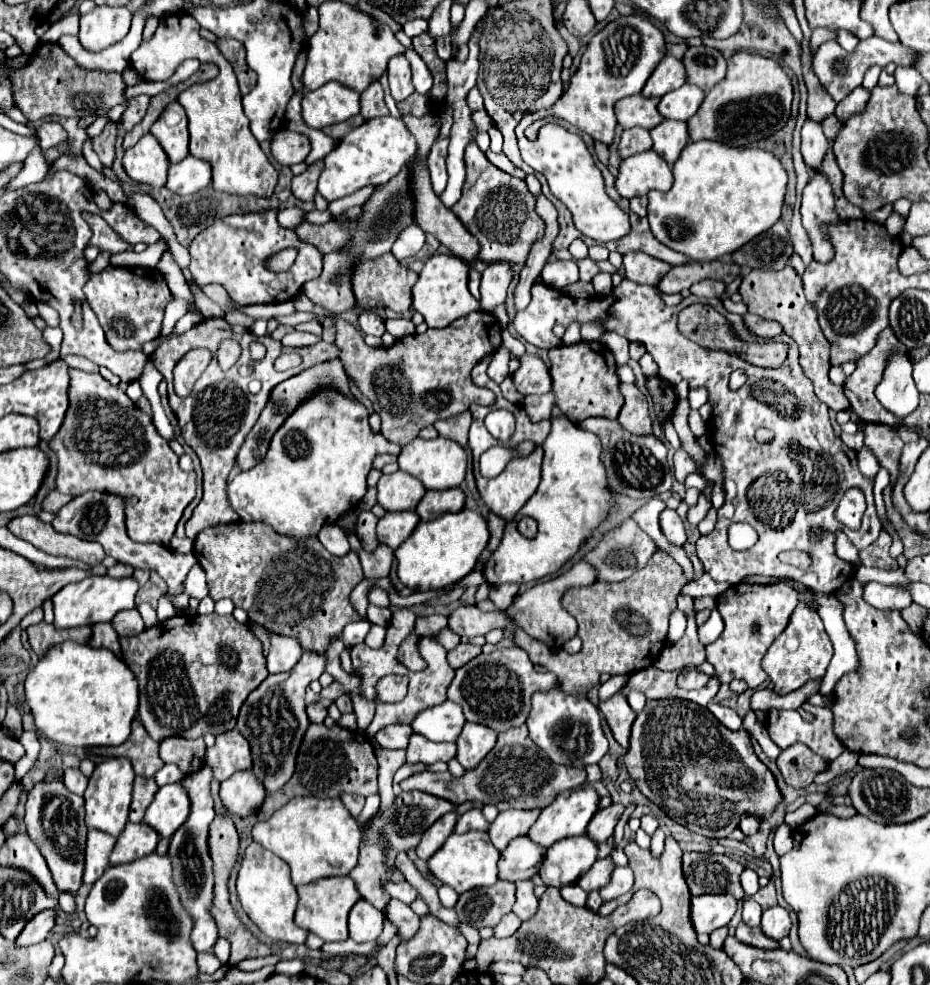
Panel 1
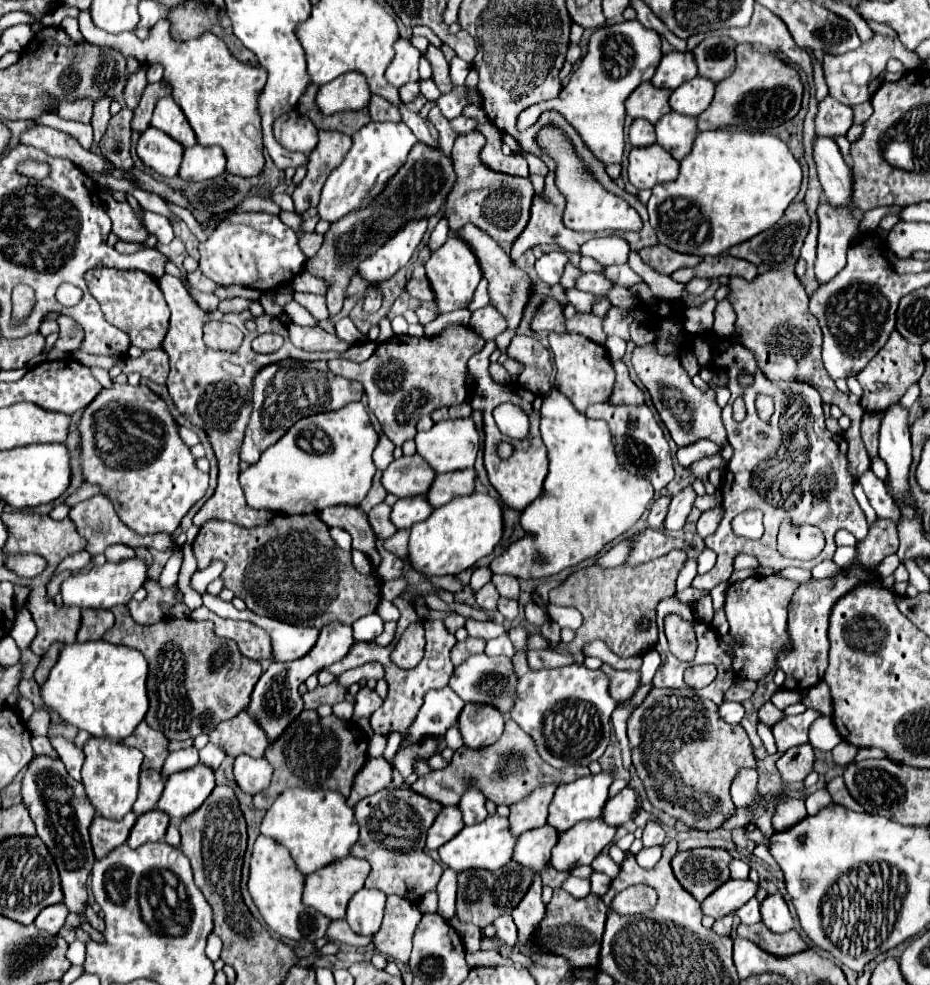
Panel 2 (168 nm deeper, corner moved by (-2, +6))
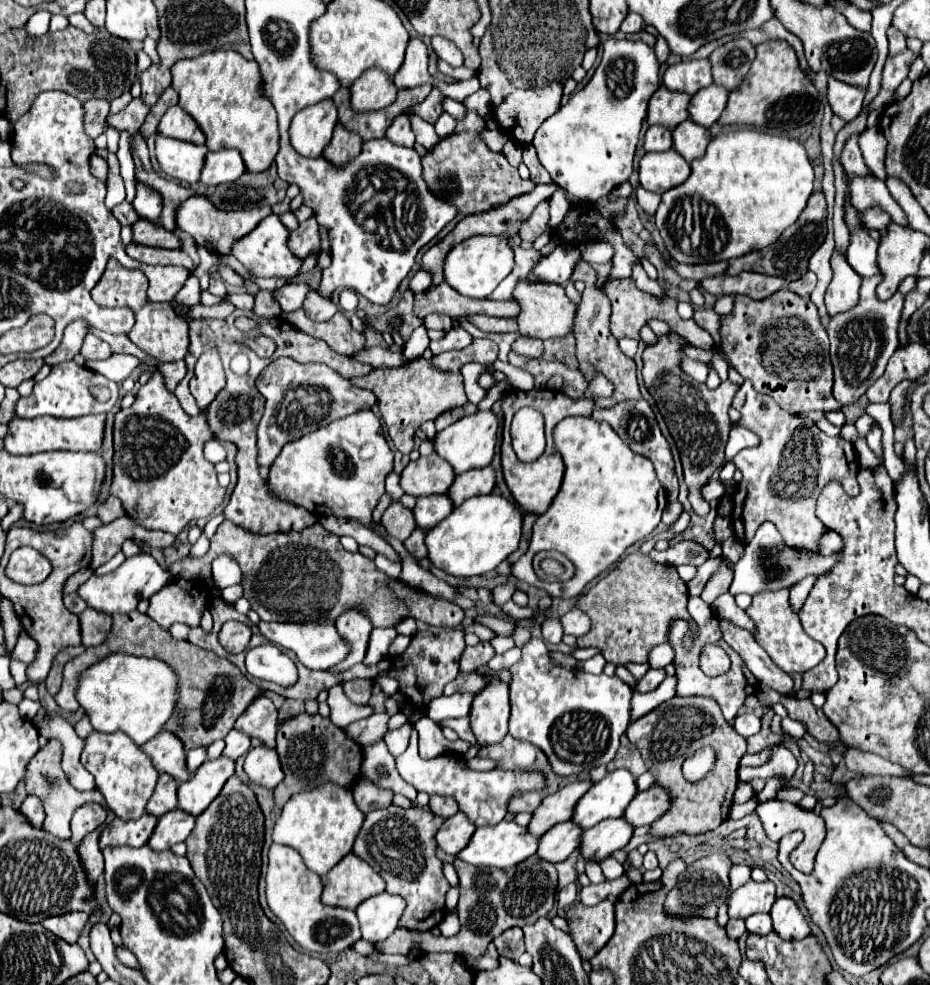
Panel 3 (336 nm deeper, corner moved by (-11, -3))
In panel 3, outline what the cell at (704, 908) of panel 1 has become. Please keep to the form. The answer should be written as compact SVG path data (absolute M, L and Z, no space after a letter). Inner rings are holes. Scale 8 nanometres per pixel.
M749 881L747 885L731 891L727 901L729 919L747 919L753 913L771 911L775 903L775 885L771 881Z

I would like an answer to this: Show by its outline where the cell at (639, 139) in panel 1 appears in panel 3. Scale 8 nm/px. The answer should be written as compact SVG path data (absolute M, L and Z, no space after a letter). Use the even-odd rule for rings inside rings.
M649 127L643 141L645 151L669 151L671 149L671 129L667 127Z

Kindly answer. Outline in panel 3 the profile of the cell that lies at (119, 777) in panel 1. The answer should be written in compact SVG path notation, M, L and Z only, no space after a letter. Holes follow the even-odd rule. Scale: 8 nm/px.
M93 731L85 741L81 753L83 767L95 777L97 789L107 801L107 807L123 821L139 819L145 813L145 805L155 789L159 773L155 771L149 755L145 755L125 733L97 733Z

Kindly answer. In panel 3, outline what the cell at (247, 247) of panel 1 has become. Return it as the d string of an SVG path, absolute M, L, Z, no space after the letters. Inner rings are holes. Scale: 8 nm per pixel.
M269 215L265 217L251 233L247 233L247 237L241 237L239 241L235 241L231 255L255 277L293 277L299 273L299 269L303 267L303 259L295 257L295 253L291 253L289 245L289 231L287 227L281 223L281 219L277 215Z

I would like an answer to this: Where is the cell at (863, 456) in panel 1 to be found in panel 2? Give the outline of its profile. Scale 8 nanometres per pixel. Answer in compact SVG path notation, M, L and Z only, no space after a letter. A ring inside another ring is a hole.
M866 470L860 480L858 480L872 504L872 508L876 510L876 514L880 518L890 518L890 520L898 520L898 508L894 508L894 502L890 500L884 482L880 478L874 476L872 470Z

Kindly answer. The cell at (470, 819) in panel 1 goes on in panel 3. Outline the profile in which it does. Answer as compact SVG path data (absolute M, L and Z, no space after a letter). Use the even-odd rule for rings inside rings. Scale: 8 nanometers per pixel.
M413 728L409 745L405 752L395 758L396 767L402 778L413 785L417 791L425 791L427 795L449 795L459 803L459 811L463 811L475 827L497 825L503 821L507 813L507 803L513 793L539 789L543 785L541 773L511 773L501 769L491 769L485 773L469 771L463 767L463 759L457 753L443 753L435 759L422 759L418 749L418 732Z

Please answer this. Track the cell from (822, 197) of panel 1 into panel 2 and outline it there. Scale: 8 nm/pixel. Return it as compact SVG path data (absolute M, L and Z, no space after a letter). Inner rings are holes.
M830 204L818 208L820 236L816 258L816 280L820 284L830 282L846 266L846 250L850 248L850 236L858 230L858 216L850 210L836 210Z

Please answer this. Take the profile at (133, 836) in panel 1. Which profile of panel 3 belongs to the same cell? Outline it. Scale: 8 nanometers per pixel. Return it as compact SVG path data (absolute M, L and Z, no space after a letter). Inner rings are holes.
M179 809L169 811L157 821L157 827L155 827L151 839L147 841L147 845L155 851L171 849L175 843L181 843L189 837L193 825L195 825L193 815L179 813Z

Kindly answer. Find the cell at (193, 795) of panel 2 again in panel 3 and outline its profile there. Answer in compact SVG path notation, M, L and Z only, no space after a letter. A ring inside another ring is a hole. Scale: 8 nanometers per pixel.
M225 757L205 761L189 781L179 785L179 809L193 817L201 815L233 775L233 769L235 763Z

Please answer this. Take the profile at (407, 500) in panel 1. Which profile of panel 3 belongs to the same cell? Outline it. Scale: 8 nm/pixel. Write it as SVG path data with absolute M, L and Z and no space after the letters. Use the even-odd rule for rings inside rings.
M431 453L429 457L409 461L409 465L401 473L399 485L411 497L425 497L447 493L453 479L455 473L451 471L451 465L439 455Z

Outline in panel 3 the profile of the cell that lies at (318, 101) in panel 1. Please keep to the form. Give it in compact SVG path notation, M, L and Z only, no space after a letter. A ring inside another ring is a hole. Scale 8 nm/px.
M373 67L351 85L351 109L353 113L377 111L391 105L395 95L397 87L387 77L387 73Z

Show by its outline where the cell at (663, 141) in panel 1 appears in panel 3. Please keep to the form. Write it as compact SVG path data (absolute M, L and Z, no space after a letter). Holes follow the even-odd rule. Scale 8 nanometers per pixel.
M687 119L673 129L673 147L671 149L677 151L683 159L691 163L693 159L703 157L709 141L711 141L711 131Z

